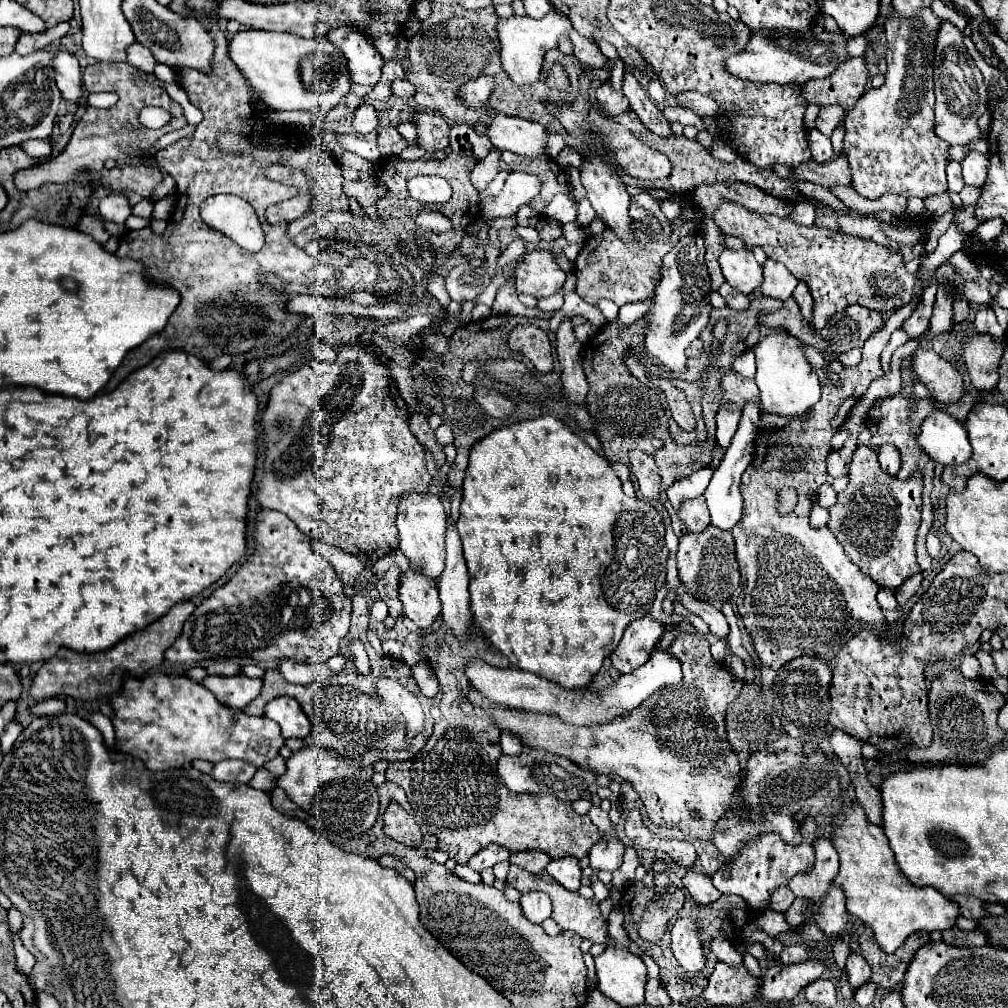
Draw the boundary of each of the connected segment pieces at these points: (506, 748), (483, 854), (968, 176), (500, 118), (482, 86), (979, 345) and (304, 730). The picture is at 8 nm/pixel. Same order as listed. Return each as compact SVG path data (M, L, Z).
M503 731L503 733L501 733L501 749L503 749L503 753L507 753L507 755L519 755L525 747L523 747L523 743L521 743L513 733Z
M487 845L475 857L471 857L469 867L481 873L483 869L491 869L491 867L495 867L501 861L509 861L509 857L511 857L509 849L505 849L501 845Z
M971 151L963 161L963 179L967 185L975 185L975 187L983 187L985 179L987 179L987 167L989 167L989 159L987 155L979 153L979 151Z
M493 115L487 129L487 137L495 147L521 157L547 155L549 135L549 129L541 123L507 115Z
M481 75L475 81L465 83L459 89L459 95L465 99L465 105L471 109L485 109L485 101L489 99L489 95L493 93L493 81L487 75Z
M973 333L971 337L963 339L965 347L965 363L969 369L969 381L971 389L981 393L981 391L991 391L997 381L997 367L999 367L999 357L1003 355L1003 343L991 341L987 335Z
M279 697L271 701L265 709L265 715L281 727L281 735L285 739L305 739L311 733L311 723L307 715L291 697Z

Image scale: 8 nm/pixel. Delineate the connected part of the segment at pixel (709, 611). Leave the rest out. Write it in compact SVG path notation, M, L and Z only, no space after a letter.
M681 583L679 589L677 589L677 597L679 597L679 601L681 601L691 613L699 615L699 617L709 625L709 631L711 631L715 637L719 637L719 639L725 639L725 637L727 637L729 625L727 625L727 621L725 621L725 617L723 617L721 611L717 611L715 607L711 607L711 605L705 603L705 601L693 597L683 583Z

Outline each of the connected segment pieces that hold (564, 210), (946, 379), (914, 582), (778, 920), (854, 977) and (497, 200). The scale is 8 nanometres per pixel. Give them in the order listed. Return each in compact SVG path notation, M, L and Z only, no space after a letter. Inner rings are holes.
M559 193L547 205L545 215L559 223L575 223L577 221L577 201L569 193Z
M917 349L911 367L919 381L927 383L933 399L937 399L939 403L951 405L965 395L963 373L933 349Z
M917 573L917 575L913 575L913 577L909 577L897 591L895 591L895 597L897 597L897 603L899 605L905 605L915 593L917 593L917 589L921 587L921 581L923 581L923 575L921 573Z
M769 909L765 915L757 915L757 927L761 927L763 931L767 931L769 935L775 935L775 937L793 931L785 919L785 913L779 913L773 909Z
M851 953L847 957L847 977L849 977L851 989L859 989L861 985L865 985L869 981L869 975L871 975L871 967L867 965L867 961Z
M511 173L505 181L503 191L493 199L483 201L481 219L493 221L493 219L515 217L519 207L529 203L539 193L539 187L541 183L537 177L527 173Z

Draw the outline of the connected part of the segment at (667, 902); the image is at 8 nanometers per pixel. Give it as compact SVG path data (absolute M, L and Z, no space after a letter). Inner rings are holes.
M666 873L654 874L654 880L659 895L647 905L639 925L639 935L647 941L657 941L663 937L667 925L677 917L687 900L685 893L673 885L671 877ZM665 891L669 893L667 897L663 897Z

